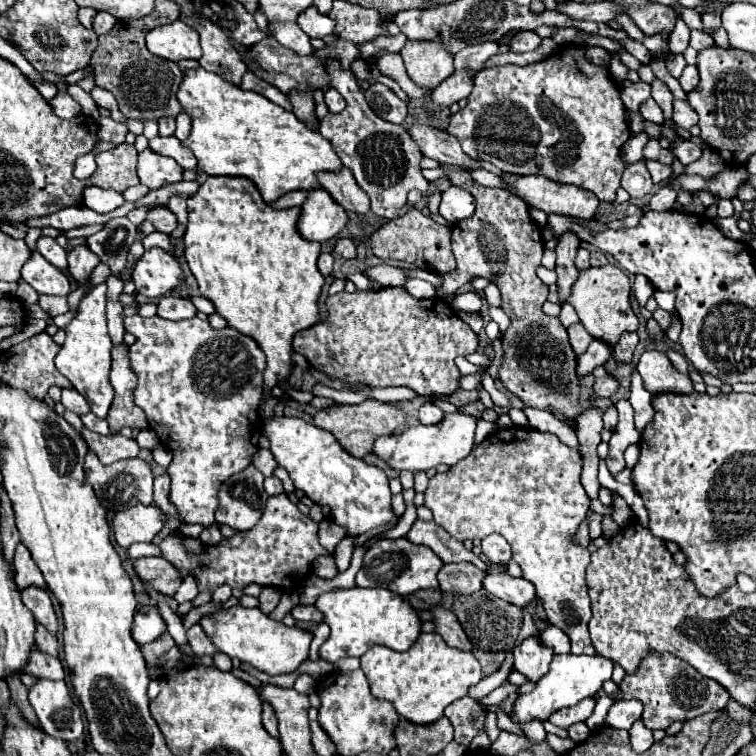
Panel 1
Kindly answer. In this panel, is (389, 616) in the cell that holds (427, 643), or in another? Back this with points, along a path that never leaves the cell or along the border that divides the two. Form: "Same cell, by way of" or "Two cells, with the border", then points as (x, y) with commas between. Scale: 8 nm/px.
Two cells, with the border (360, 658), (374, 645), (385, 645), (399, 652), (408, 651), (418, 640), (422, 632)

